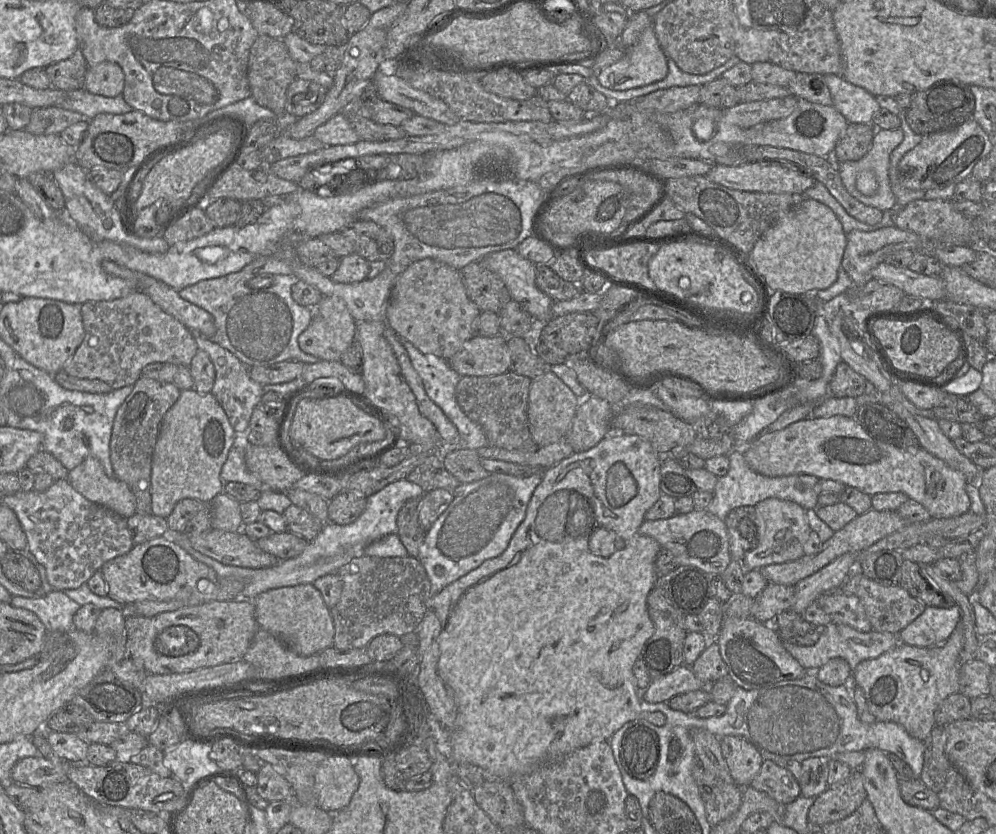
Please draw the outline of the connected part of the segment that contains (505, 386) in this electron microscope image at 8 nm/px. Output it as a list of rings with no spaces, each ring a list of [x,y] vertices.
[[[511,371],[491,377],[463,376],[456,387],[456,399],[463,413],[482,428],[489,445],[506,450],[535,452],[539,447],[532,439],[528,421],[528,395],[531,383],[529,378]]]

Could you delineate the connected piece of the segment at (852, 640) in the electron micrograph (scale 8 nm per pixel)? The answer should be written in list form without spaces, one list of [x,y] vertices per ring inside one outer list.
[[[830,622],[821,628],[818,641],[812,646],[801,646],[783,641],[784,648],[801,664],[807,672],[815,672],[833,658],[845,659],[852,671],[856,666],[867,659],[874,659],[894,649],[901,642],[899,635],[889,632],[860,632],[848,625]]]

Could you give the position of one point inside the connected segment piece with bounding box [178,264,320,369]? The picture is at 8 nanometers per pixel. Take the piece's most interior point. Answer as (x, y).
(260, 327)

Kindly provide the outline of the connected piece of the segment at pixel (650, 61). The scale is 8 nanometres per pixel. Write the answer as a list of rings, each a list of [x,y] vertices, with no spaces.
[[[653,24],[647,27],[636,43],[624,49],[623,57],[598,72],[599,83],[610,90],[628,90],[663,80],[668,73],[667,56],[661,49]]]

